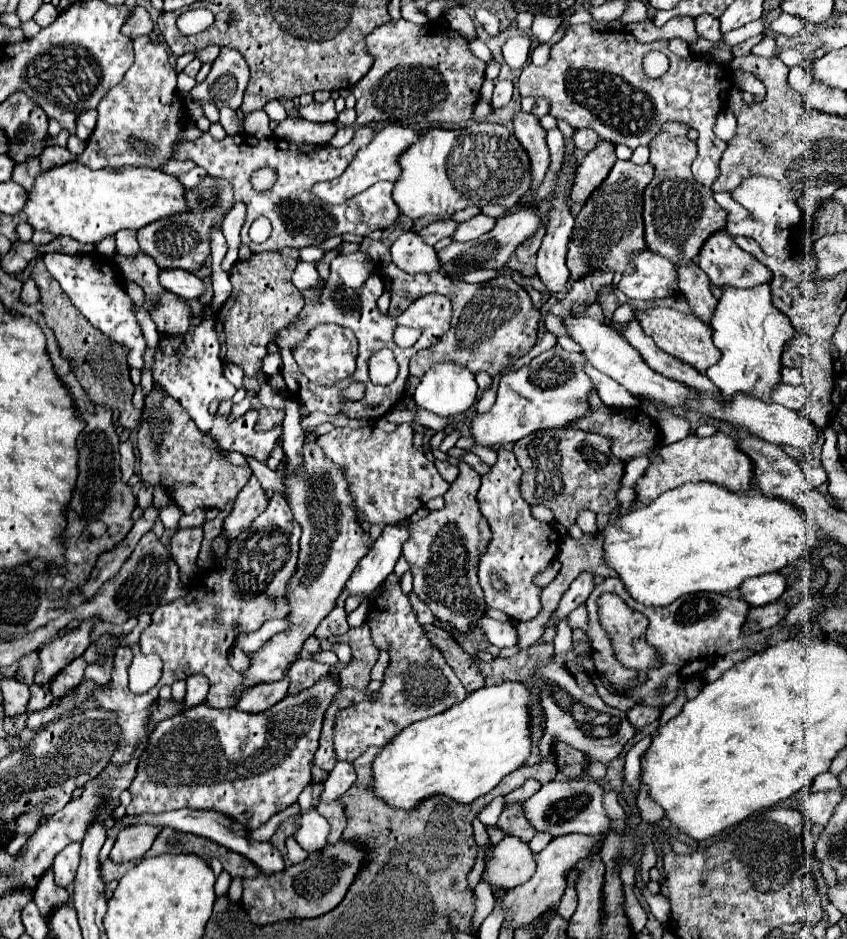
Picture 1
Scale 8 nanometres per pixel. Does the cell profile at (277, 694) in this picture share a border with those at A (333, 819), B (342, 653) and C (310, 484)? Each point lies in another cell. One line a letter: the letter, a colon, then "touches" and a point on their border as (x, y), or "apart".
A: apart
B: apart
C: touches (265, 683)

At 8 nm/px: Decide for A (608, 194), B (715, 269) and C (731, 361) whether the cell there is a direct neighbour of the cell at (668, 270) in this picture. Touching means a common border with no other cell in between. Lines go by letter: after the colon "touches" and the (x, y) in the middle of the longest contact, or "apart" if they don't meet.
A: touches (633, 262)
B: apart
C: apart

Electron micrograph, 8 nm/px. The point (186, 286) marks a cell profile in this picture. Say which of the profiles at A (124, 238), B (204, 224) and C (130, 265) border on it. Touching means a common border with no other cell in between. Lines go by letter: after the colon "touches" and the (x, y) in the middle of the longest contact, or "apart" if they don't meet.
A: apart
B: touches (178, 268)
C: touches (159, 282)

